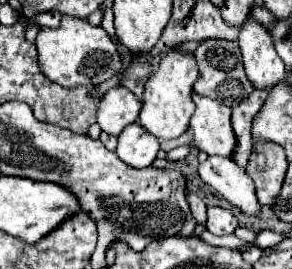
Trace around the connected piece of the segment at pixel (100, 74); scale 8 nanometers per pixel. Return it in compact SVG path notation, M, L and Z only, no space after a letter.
M62 18L58 28L40 28L38 38L36 38L36 48L38 48L38 64L40 70L56 84L66 86L66 88L76 88L76 86L98 86L104 80L114 78L122 70L122 62L118 58L118 48L114 40L100 28L100 26L90 26L88 20L82 18Z

